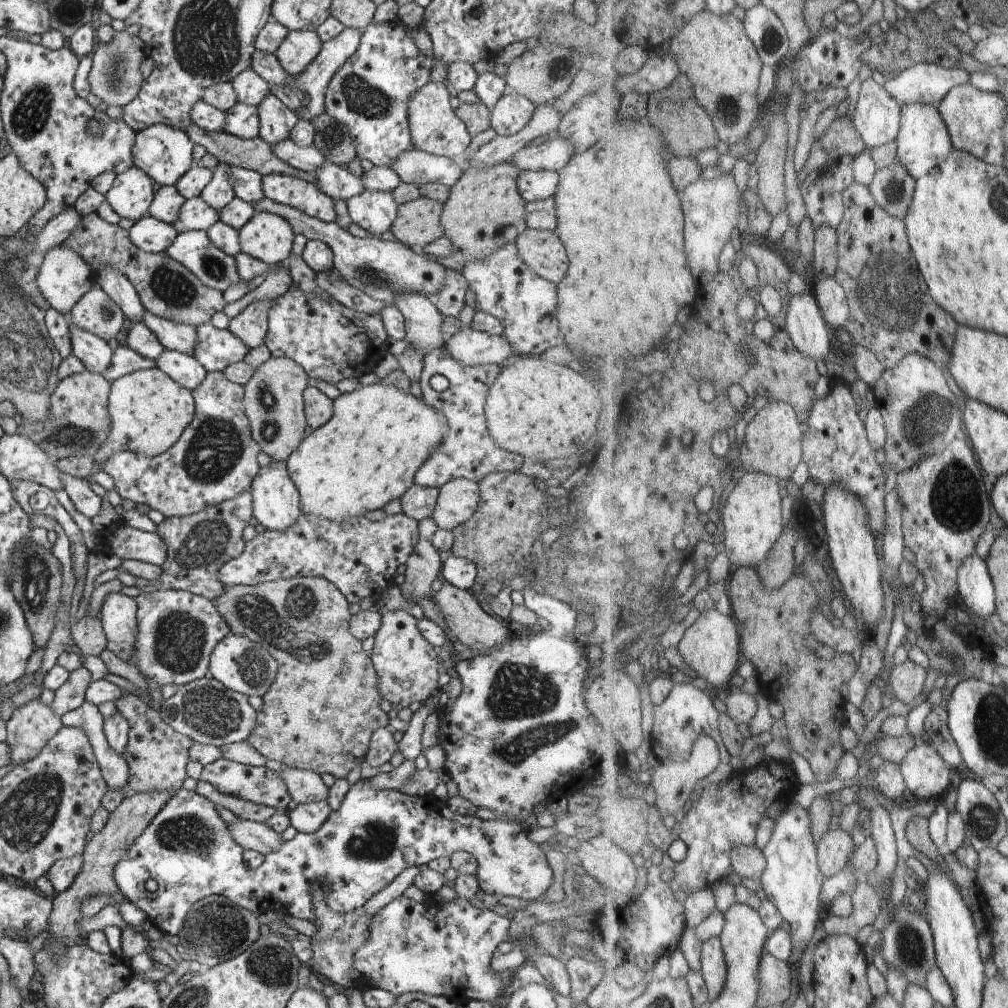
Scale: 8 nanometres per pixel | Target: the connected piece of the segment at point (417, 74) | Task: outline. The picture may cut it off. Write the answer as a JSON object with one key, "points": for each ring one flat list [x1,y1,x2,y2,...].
{"points":[[401,23,370,24,364,32,356,52,336,71,328,83,325,94,325,112,343,124,354,139,357,155,367,158,377,167,390,167,391,162,407,150,414,149,409,134,409,98,431,81,434,56,422,54,410,37,409,30]]}

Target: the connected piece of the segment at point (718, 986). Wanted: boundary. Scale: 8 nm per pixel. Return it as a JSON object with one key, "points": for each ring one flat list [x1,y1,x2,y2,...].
{"points":[[721,936,711,937,704,943,703,948,703,975,707,978,707,983,712,995,713,1000,716,1000,724,992,726,985,729,982,729,958,726,954,726,949]]}

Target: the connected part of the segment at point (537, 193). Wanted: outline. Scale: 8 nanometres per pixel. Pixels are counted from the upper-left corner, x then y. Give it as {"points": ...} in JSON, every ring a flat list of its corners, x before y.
{"points":[[525,170,517,176,517,189,526,203,544,200,555,195,559,179,559,171]]}

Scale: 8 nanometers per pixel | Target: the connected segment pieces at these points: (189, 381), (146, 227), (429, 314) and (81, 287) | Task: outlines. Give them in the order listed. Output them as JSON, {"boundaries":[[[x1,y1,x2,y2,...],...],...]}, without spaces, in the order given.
{"boundaries":[[[164,349,155,361,156,367,188,390,194,390,205,379,207,373,194,355,175,350]],[[142,217,129,229,130,240,149,253,166,251,177,236,173,224,154,217]],[[402,293,392,303,405,318,405,339,408,348,426,356,435,348,444,348,442,322,445,316,431,298,420,293]],[[53,246,48,252,45,252,44,260,39,267,37,276,37,285,42,296,50,303,52,309,61,312,63,315,70,313,74,305,96,285,95,274,80,254,69,246]]]}

